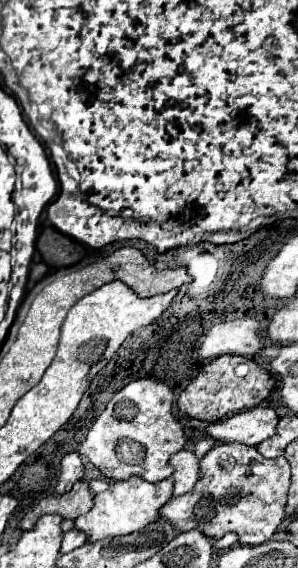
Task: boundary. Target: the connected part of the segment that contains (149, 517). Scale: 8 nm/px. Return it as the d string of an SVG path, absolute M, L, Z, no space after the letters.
M133 476L129 480L111 482L105 492L95 494L93 508L87 514L75 518L75 530L89 534L87 542L97 542L109 536L123 536L135 530L143 530L147 524L159 518L159 508L171 498L171 492L173 492L171 478L161 482L147 482L139 476Z

